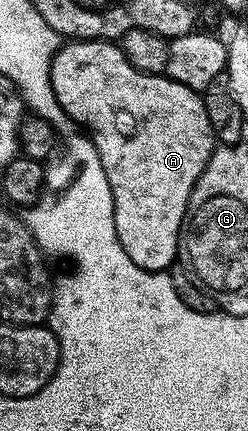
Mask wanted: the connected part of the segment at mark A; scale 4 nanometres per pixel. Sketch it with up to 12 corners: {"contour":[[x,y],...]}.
{"contour":[[73,39],[53,95],[85,120],[123,251],[178,260],[215,148],[202,94]]}

